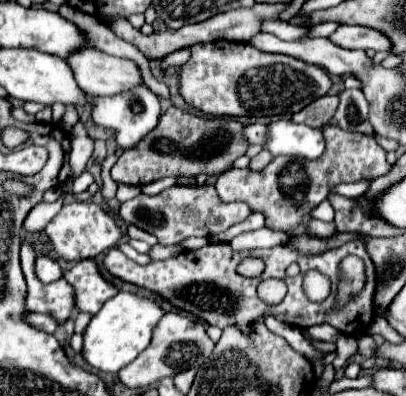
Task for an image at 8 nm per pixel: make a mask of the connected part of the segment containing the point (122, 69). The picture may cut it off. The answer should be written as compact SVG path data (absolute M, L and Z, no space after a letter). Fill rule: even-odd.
M81 49L67 59L77 85L91 97L117 95L145 85L137 63L107 55L99 49Z

